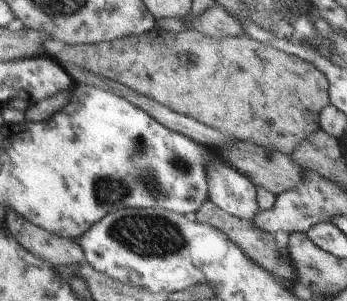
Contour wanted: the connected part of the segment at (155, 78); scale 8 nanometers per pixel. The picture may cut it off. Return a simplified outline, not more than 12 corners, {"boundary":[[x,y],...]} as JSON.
{"boundary":[[153,28],[55,55],[290,156],[328,79],[249,34]]}

